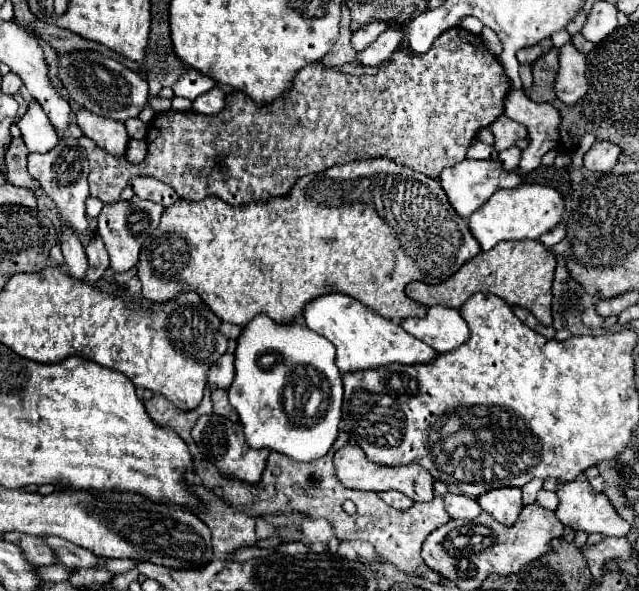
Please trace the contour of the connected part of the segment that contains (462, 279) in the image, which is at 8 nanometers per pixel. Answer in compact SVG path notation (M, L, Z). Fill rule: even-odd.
M505 241L497 243L491 251L481 251L477 257L467 261L457 273L453 273L447 281L439 285L427 283L409 283L405 287L407 297L427 307L431 305L445 305L459 309L473 293L485 291L501 297L511 307L525 307L529 309L539 323L551 325L551 283L555 273L557 259L555 255L543 247L539 241Z

